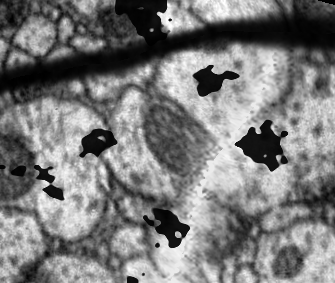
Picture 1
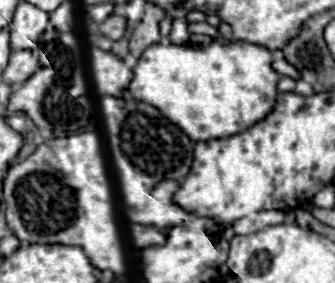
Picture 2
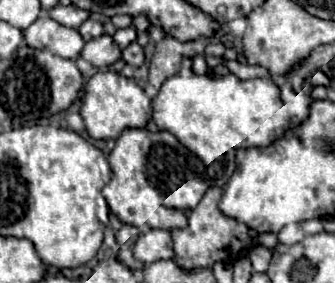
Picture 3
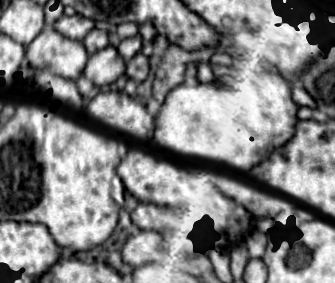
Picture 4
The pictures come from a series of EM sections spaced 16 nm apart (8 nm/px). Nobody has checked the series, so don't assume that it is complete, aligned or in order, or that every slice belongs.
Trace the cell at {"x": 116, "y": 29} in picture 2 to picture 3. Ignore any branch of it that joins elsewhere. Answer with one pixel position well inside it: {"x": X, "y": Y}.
{"x": 133, "y": 56}

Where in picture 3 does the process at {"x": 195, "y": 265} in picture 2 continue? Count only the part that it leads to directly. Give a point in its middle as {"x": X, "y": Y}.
{"x": 212, "y": 237}

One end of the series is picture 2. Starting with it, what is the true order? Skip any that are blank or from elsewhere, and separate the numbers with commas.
2, 1, 4, 3

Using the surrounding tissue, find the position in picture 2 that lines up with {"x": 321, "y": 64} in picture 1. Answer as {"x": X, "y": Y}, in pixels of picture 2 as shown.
{"x": 305, "y": 95}

